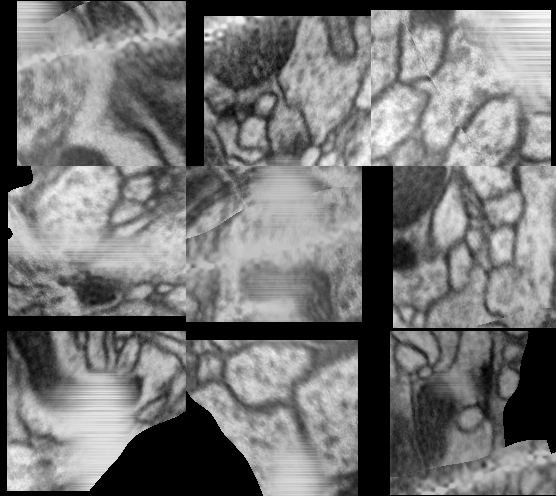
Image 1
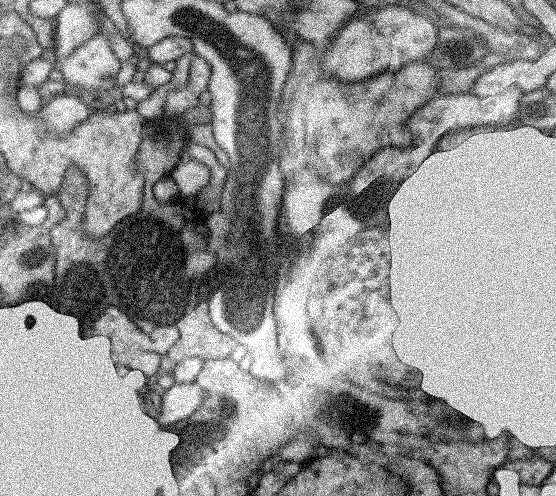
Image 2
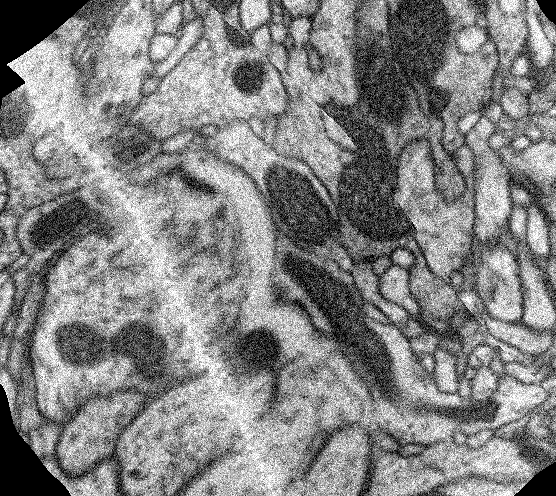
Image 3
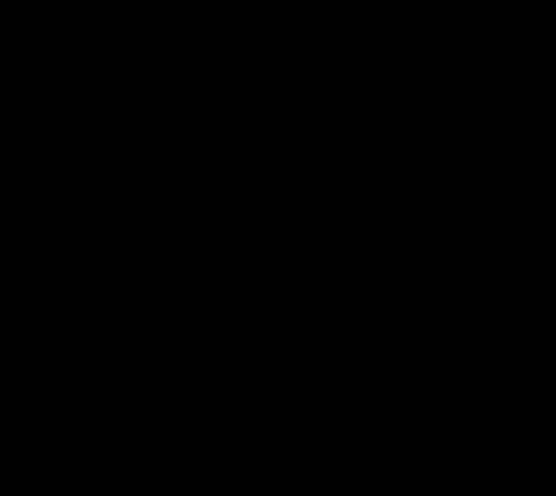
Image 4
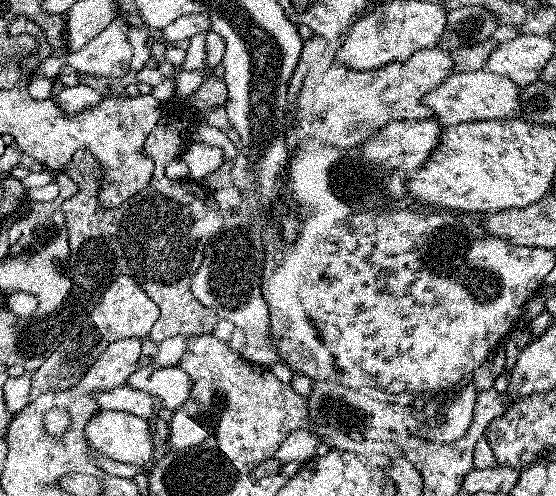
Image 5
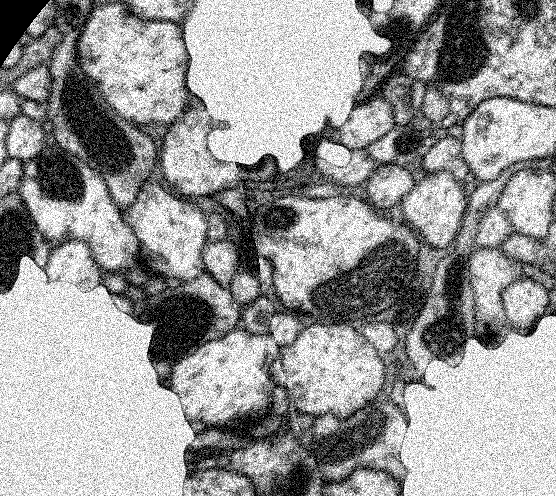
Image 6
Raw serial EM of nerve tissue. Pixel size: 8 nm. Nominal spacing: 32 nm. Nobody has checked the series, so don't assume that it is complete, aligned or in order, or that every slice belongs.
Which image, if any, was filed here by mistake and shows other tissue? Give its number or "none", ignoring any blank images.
6

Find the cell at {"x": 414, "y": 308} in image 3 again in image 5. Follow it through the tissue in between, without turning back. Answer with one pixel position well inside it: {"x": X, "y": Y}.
{"x": 203, "y": 160}

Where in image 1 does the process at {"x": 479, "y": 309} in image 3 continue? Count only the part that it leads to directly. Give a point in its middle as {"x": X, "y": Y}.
{"x": 325, "y": 165}

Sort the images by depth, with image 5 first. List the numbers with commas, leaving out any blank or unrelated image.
5, 2, 1, 3

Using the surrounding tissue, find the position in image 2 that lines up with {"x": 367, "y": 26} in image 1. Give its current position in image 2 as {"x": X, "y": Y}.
{"x": 46, "y": 179}

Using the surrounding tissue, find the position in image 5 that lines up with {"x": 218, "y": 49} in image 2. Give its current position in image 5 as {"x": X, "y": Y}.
{"x": 234, "y": 25}

